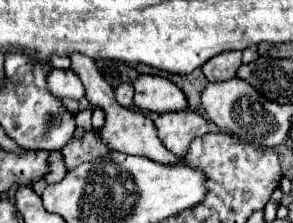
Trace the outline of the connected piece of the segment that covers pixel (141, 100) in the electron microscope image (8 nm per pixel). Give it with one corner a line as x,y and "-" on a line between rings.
140,75
134,81
134,105
144,113
172,113
188,109
188,99
172,81
152,75

